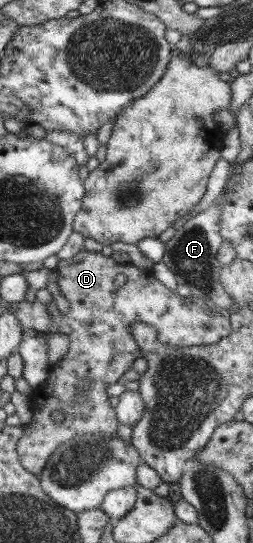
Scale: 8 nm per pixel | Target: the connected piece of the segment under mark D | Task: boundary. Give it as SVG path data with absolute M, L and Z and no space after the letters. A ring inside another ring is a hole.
M85 249L77 253L72 259L59 261L57 265L59 278L57 284L64 297L70 303L67 314L59 312L54 300L46 304L47 310L52 316L52 333L64 333L68 335L70 343L67 354L51 368L52 379L52 411L62 411L65 418L61 423L32 423L30 427L24 427L23 436L19 439L17 452L24 469L34 476L42 474L49 457L54 450L65 441L87 433L116 434L119 421L115 409L110 406L106 387L118 382L123 373L132 367L137 357L145 357L143 351L134 339L131 325L142 322L151 325L161 344L174 347L190 347L210 345L219 342L232 332L232 323L224 312L212 311L197 300L180 296L176 291L164 286L152 270L140 270L131 263L122 263L116 256L104 256L102 253L94 253ZM118 274L124 274L127 278L124 286L116 288L114 278ZM81 385L87 387L86 392L78 392ZM75 397L85 397L83 402L75 404Z

